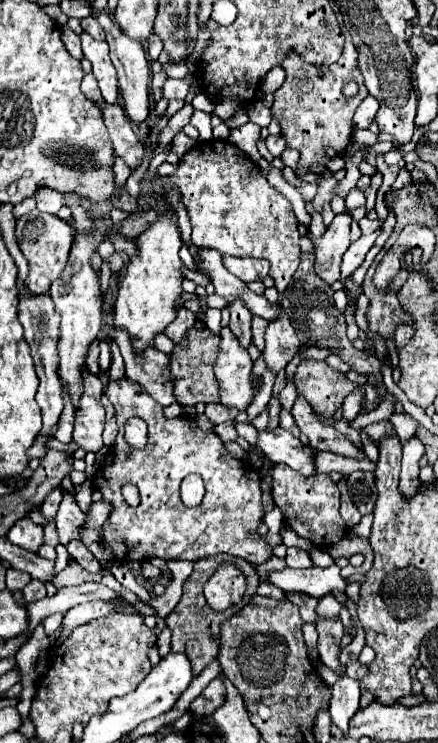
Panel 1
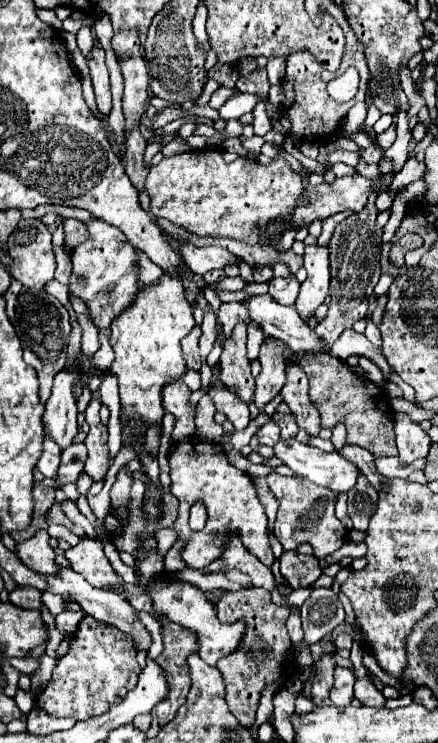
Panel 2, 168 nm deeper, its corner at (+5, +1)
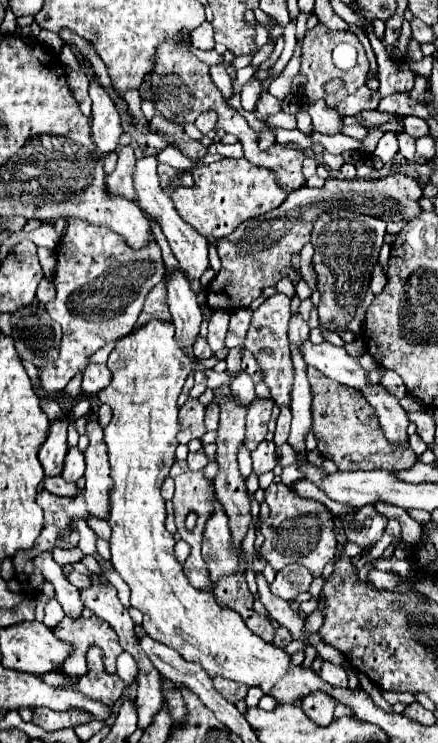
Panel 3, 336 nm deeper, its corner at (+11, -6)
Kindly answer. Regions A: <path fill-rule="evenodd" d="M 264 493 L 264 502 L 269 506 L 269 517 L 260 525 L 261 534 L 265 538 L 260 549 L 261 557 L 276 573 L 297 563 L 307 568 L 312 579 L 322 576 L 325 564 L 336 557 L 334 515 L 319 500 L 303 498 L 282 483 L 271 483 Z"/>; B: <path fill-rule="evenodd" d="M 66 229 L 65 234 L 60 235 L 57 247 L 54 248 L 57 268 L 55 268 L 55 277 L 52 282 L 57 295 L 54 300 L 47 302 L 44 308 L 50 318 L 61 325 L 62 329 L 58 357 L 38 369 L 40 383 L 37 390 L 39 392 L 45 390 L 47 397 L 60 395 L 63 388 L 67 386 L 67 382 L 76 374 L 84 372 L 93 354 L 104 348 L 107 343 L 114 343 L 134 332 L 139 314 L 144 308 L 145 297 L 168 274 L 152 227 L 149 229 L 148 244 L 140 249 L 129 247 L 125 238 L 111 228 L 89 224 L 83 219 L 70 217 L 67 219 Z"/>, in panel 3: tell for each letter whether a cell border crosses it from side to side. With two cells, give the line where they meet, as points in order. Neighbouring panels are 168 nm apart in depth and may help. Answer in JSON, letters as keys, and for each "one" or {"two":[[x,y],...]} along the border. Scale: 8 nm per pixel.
{"A":"one","B":"one"}

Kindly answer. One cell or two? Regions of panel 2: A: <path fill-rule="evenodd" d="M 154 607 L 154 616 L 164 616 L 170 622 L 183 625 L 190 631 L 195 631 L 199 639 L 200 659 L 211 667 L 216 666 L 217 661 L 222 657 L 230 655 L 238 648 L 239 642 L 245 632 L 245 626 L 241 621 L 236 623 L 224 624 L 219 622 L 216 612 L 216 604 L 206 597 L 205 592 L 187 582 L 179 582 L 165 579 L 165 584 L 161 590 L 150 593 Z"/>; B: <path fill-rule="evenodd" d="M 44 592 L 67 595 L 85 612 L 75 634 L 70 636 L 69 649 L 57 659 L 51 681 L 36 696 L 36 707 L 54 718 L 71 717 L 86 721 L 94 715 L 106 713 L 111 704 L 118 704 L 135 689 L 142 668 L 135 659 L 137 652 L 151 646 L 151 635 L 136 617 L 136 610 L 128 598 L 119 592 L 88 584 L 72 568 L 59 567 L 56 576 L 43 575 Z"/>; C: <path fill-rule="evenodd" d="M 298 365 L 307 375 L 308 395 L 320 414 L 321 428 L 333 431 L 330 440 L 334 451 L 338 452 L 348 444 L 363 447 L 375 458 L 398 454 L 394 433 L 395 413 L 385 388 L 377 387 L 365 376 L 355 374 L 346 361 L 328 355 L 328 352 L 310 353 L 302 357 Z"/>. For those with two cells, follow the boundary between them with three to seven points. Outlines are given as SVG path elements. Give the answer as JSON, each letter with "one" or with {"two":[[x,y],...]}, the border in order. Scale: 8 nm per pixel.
{"A":"one","B":{"two":[[86,615],[114,624],[128,632],[135,639],[135,643],[140,649]]},"C":{"two":[[330,428],[340,422],[345,427],[346,443]]}}

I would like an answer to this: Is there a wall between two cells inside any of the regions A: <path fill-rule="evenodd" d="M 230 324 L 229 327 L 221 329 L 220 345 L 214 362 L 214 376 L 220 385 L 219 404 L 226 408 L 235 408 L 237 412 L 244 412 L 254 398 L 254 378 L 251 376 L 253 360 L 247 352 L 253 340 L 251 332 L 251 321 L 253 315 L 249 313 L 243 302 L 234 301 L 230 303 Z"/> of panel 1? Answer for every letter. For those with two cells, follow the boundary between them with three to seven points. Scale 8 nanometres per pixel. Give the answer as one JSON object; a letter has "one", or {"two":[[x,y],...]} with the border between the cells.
{"A":{"two":[[229,327],[230,334],[242,348],[246,349]]}}

